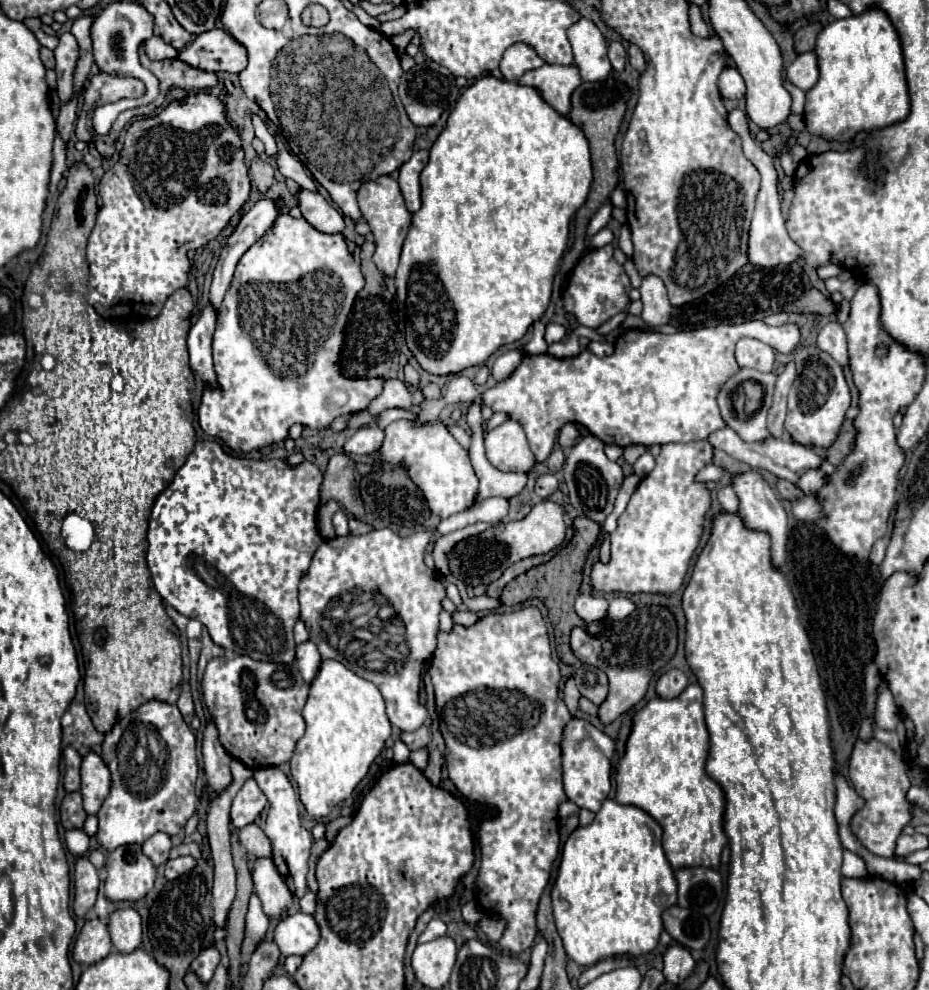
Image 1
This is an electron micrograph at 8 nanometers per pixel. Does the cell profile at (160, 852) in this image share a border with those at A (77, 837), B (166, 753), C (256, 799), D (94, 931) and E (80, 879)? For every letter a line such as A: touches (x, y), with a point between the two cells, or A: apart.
A: apart
B: touches (156, 833)
C: apart
D: apart
E: apart

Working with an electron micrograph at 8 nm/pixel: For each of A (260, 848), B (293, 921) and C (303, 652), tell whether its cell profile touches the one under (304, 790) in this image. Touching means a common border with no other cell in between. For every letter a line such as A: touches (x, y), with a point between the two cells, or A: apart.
A: apart
B: apart
C: touches (317, 671)

